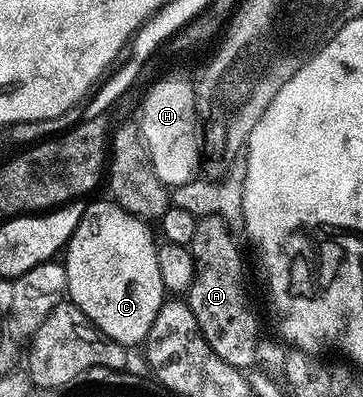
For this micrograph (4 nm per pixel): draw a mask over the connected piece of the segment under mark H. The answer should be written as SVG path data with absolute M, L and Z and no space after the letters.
M166 76L147 90L142 102L140 123L148 154L151 155L152 166L156 170L156 177L171 189L176 189L195 179L199 175L198 163L202 160L202 140L198 137L198 112L194 109L194 96L190 93L189 82L182 76Z

